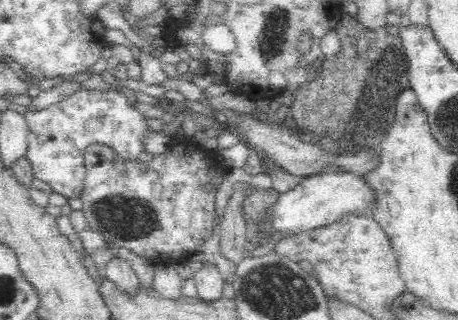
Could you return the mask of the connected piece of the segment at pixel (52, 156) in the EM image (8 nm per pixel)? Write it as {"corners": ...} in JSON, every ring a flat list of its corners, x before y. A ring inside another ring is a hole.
{"corners":[[78,88,50,108,25,115,28,147,25,158,32,165,34,178,48,184,66,200,78,200,83,194,85,153,90,146,110,146,121,158,133,160,143,152,144,132,151,130,147,119,138,113,122,90]]}

